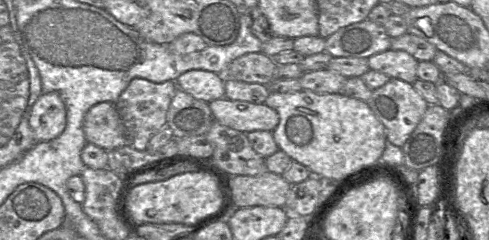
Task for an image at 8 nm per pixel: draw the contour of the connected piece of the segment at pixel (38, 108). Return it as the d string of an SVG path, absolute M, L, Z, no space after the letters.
M42 92L31 109L29 126L37 142L47 142L64 131L66 119L66 106L61 96L57 92Z

